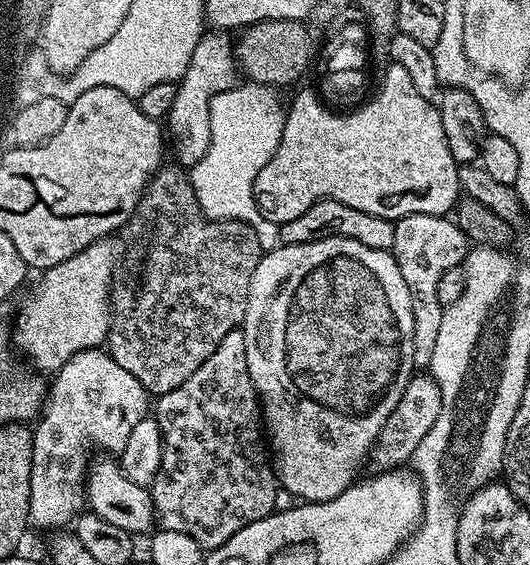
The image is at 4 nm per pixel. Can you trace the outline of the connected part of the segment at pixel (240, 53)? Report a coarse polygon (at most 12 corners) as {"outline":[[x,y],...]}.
{"outline":[[299,19],[244,28],[235,58],[246,80],[295,82],[315,59]]}

